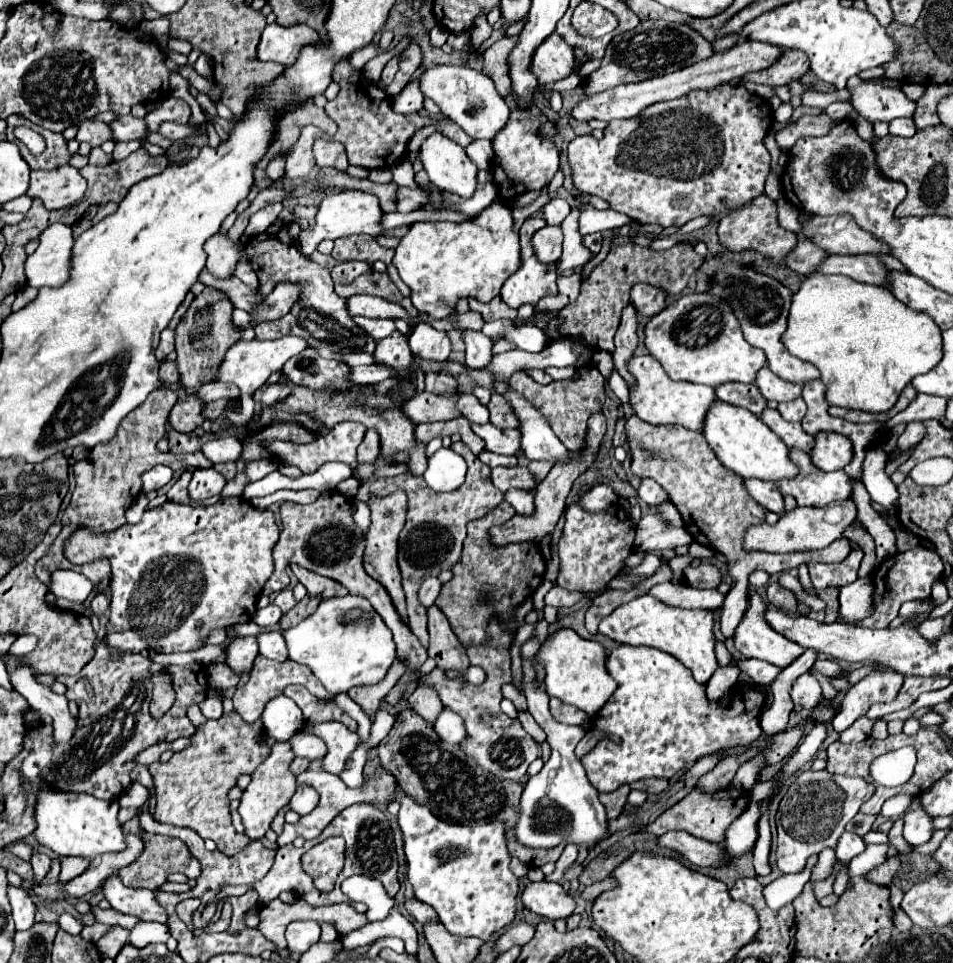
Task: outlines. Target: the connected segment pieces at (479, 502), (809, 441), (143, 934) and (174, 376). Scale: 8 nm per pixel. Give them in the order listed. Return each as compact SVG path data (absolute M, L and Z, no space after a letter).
M461 441L451 445L453 451L457 451L461 457L467 459L467 477L465 483L449 493L435 493L423 477L405 473L397 477L387 477L387 479L373 479L373 481L363 481L357 499L369 505L371 497L385 497L391 495L395 489L403 489L407 499L409 499L409 511L407 511L407 523L399 535L399 569L403 573L403 589L407 597L407 613L409 613L409 627L415 633L415 637L421 641L423 647L429 643L429 633L427 633L427 611L423 605L419 605L419 599L415 593L419 591L419 585L445 569L451 569L459 557L461 557L461 547L467 535L465 525L473 519L479 519L487 515L491 509L495 509L503 501L503 493L493 487L491 483L491 467L483 465Z
M769 407L763 411L761 419L769 425L769 429L773 433L777 433L785 441L787 447L797 447L797 449L801 449L805 453L811 453L815 437L809 435L809 433L805 433L803 427L801 427L801 423L789 423L789 421L785 421L779 415L777 409L769 409Z
M139 921L129 935L129 943L133 947L145 947L145 945L153 945L153 943L167 943L169 939L169 929L163 923L147 923L147 921Z
M161 361L159 379L163 379L163 385L173 385L173 383L177 383L177 381L179 381L177 365L175 365L173 361Z

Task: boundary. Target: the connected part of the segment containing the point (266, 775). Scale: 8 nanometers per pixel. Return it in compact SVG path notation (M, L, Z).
M289 741L275 743L271 747L271 755L251 775L253 779L251 779L249 787L243 791L243 797L239 803L239 815L245 821L245 835L249 839L255 839L255 841L263 839L271 827L271 821L279 813L279 809L283 809L291 801L291 797L297 789L297 777L295 777L295 773L289 771L289 765L293 763L293 759L295 759L295 753L293 753Z

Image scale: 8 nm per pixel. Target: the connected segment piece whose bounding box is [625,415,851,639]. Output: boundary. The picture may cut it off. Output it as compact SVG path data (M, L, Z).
M639 417L627 419L627 439L629 449L633 455L631 469L637 477L649 477L657 481L669 495L673 505L683 513L685 529L693 535L693 539L709 549L715 549L723 555L727 555L729 565L727 571L733 577L735 585L727 593L723 603L723 615L721 615L721 633L725 639L731 639L731 633L735 633L735 625L739 625L739 617L748 607L749 573L755 569L763 569L769 575L781 573L785 569L799 567L803 563L819 561L819 563L839 563L847 553L851 553L851 543L841 537L833 541L829 547L821 551L809 553L791 553L791 555L773 555L773 553L747 553L743 551L743 533L749 525L765 521L767 509L763 509L745 489L741 477L735 477L727 467L721 465L721 461L715 457L715 451L707 445L705 437L697 431L691 431L681 425L667 425L667 427L655 427Z

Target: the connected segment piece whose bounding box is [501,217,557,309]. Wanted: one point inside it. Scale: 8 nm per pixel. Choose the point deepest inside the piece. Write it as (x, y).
(532, 282)

